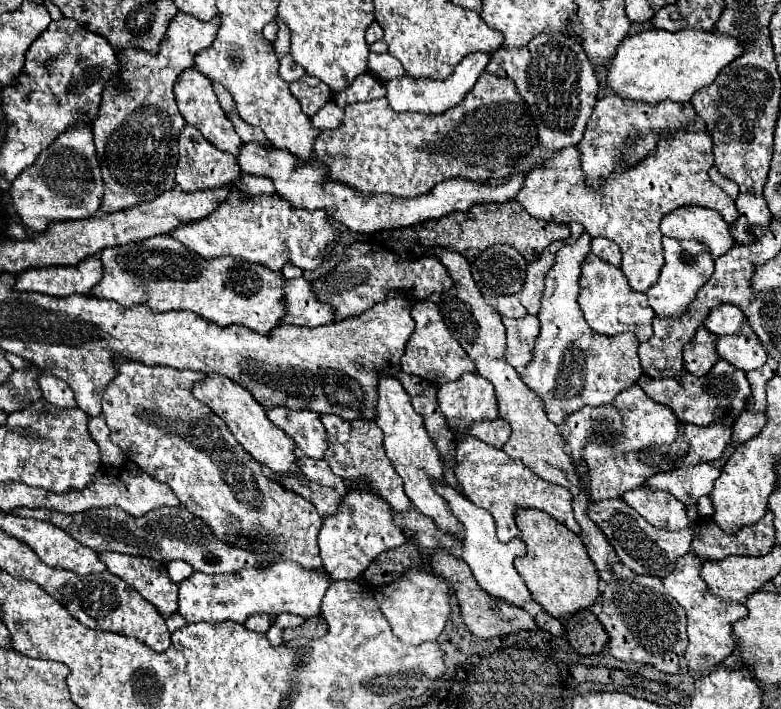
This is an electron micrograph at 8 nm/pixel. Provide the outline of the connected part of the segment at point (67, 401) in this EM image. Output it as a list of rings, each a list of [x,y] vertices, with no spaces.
[[[51,373],[41,375],[41,389],[43,389],[43,397],[51,405],[55,405],[55,407],[75,407],[71,387],[65,381],[53,377]]]

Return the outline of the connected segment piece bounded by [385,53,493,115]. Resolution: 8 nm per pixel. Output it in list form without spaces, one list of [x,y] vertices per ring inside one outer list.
[[[471,53],[467,55],[453,71],[451,77],[447,77],[445,81],[433,81],[433,79],[415,79],[415,77],[399,77],[399,79],[391,79],[385,83],[387,87],[387,101],[393,107],[393,111],[397,113],[407,113],[407,111],[417,111],[417,113],[427,113],[427,115],[439,115],[455,105],[459,105],[463,101],[463,97],[473,89],[473,85],[477,83],[479,75],[485,71],[489,59],[493,53]]]

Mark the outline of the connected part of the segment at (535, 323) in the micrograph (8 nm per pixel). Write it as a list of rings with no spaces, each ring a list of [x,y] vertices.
[[[527,315],[523,319],[509,319],[503,317],[507,329],[507,361],[523,373],[527,363],[531,363],[533,345],[539,335],[539,319],[535,315]]]

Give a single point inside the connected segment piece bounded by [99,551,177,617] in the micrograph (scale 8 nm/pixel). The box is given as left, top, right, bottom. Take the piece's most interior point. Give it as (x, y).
(149, 578)

